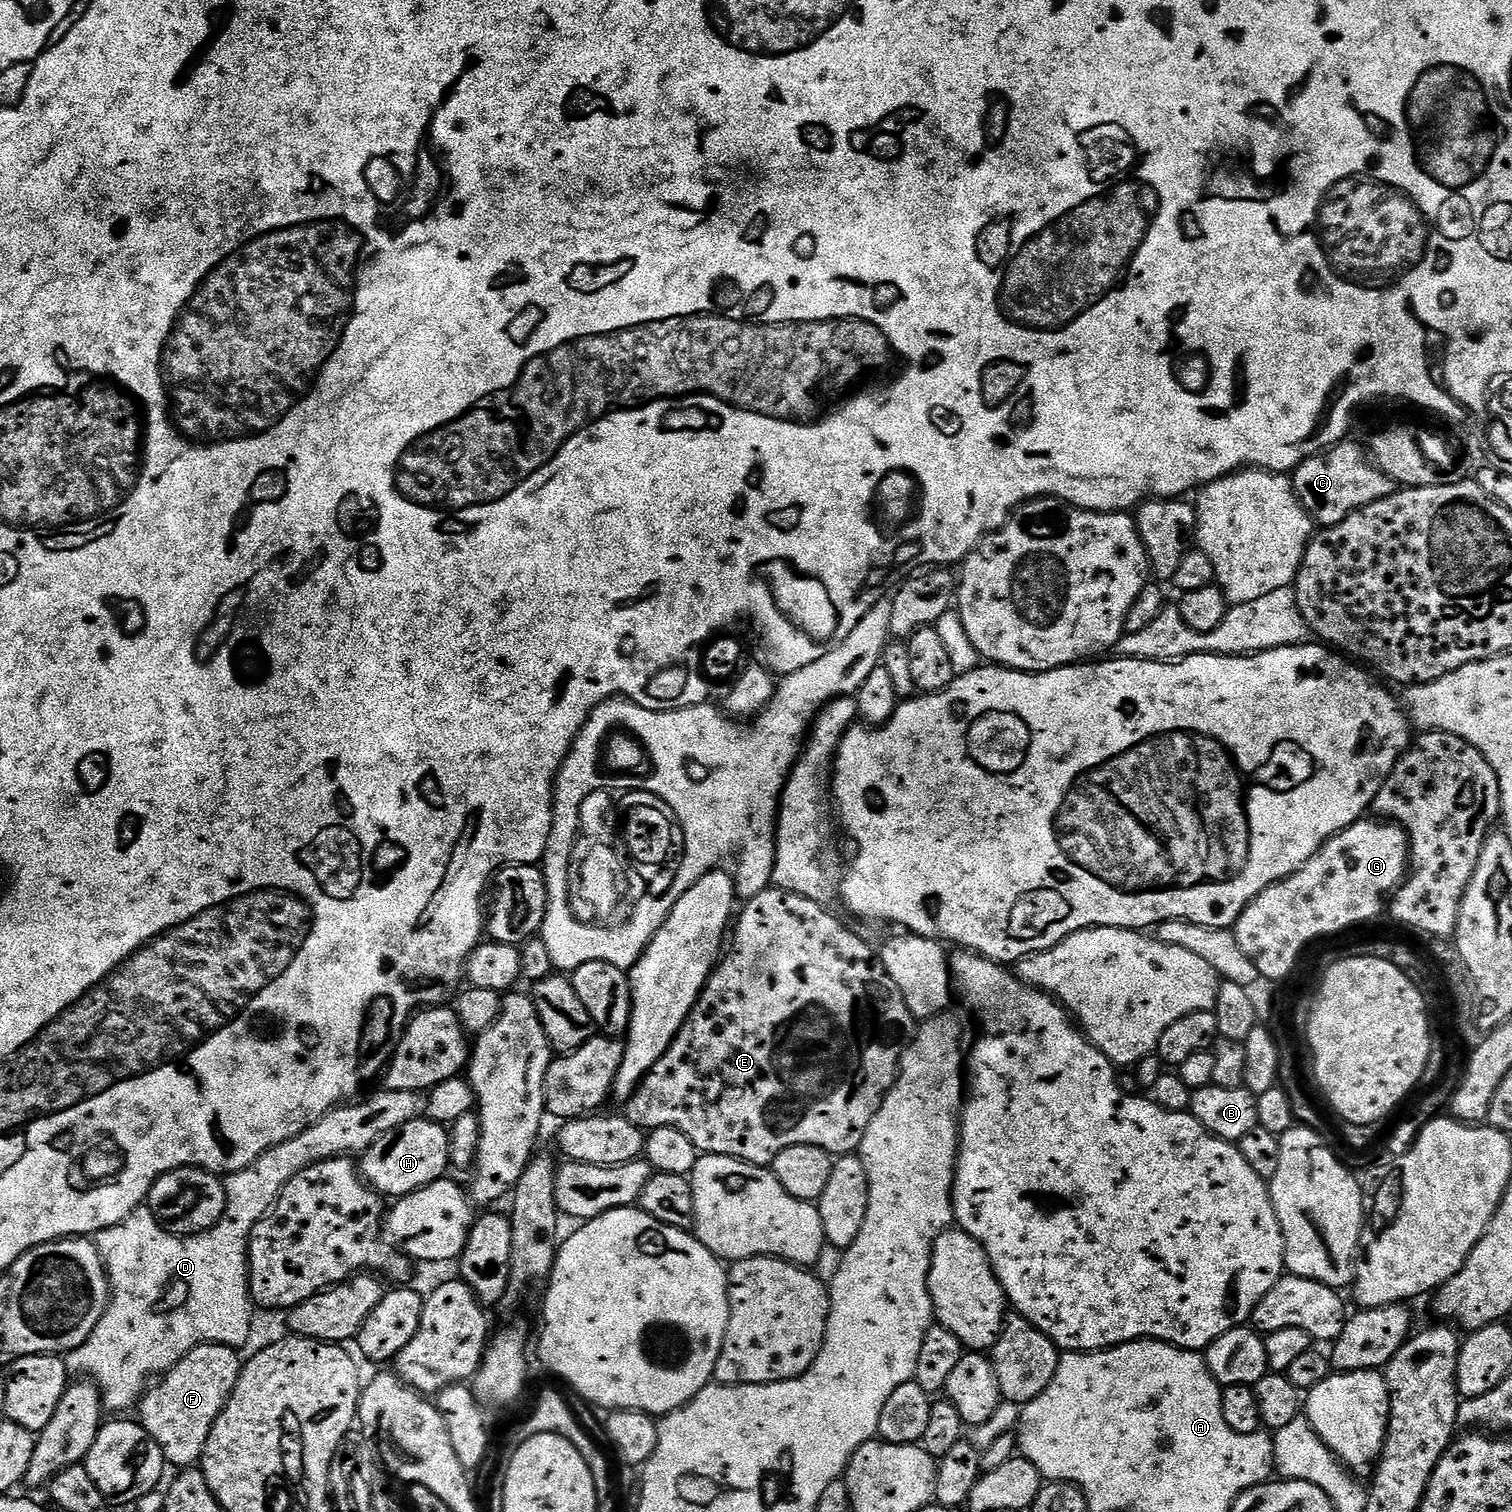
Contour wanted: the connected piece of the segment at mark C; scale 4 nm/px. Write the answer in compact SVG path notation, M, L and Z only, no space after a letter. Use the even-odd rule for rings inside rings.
M1348 443L1333 444L1326 454L1306 457L1290 476L1298 502L1302 502L1313 521L1324 528L1332 528L1354 510L1370 506L1370 502L1378 502L1398 488L1396 481L1376 467L1371 459L1360 457L1358 445Z

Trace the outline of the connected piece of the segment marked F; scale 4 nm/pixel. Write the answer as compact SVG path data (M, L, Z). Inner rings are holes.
M199 1344L140 1397L138 1422L162 1450L169 1465L177 1464L177 1469L184 1470L203 1456L206 1438L210 1438L210 1430L238 1382L241 1367L237 1349L224 1344Z

